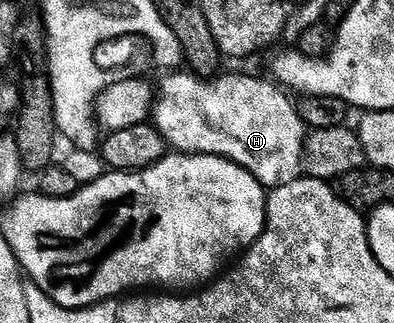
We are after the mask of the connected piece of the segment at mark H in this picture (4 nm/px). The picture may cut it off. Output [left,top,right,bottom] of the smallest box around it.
[153,70,309,190]

